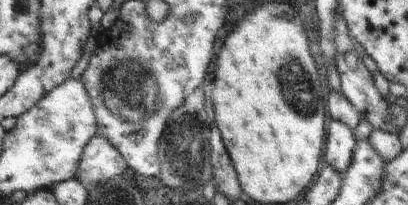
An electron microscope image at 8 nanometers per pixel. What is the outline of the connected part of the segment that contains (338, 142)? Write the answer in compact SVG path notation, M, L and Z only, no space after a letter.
M331 119L327 123L327 137L325 137L325 153L323 161L339 171L339 175L347 169L351 149L353 149L355 133L341 123L339 119Z

